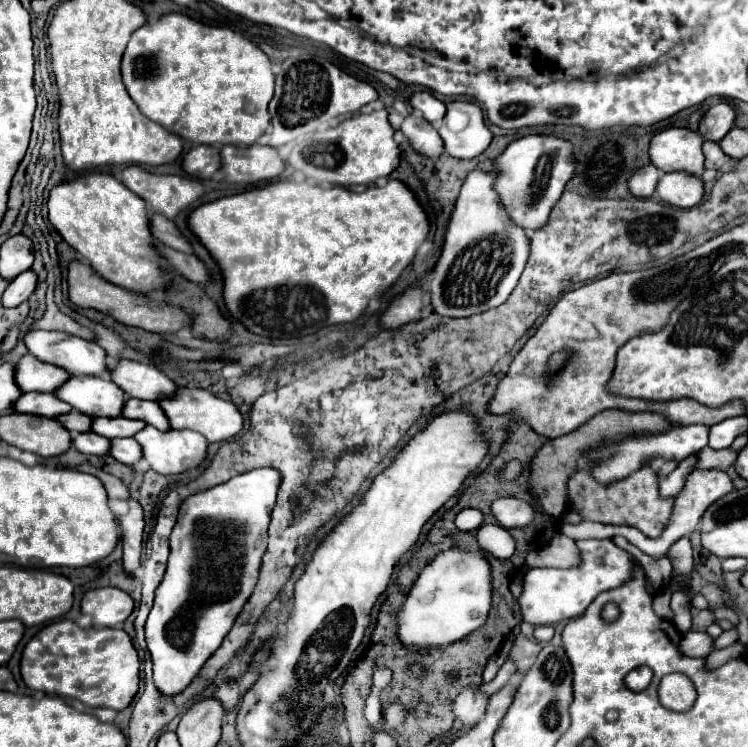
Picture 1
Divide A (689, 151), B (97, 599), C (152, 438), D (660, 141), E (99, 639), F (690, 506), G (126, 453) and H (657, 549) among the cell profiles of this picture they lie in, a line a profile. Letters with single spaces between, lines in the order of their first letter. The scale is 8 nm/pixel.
A D
B
C
E
F H
G

